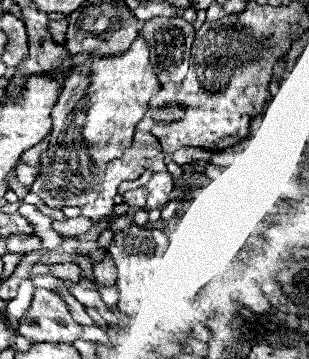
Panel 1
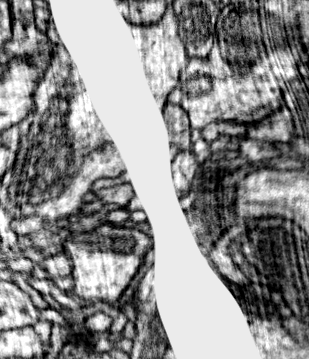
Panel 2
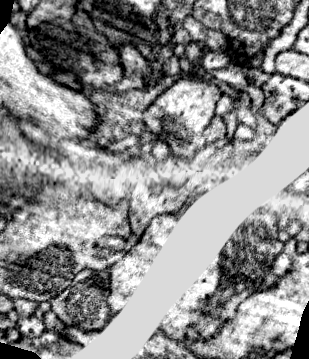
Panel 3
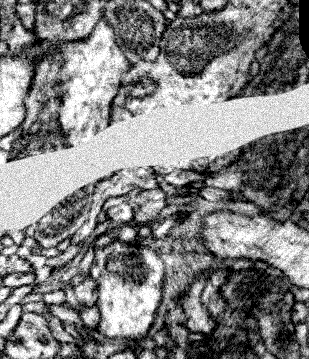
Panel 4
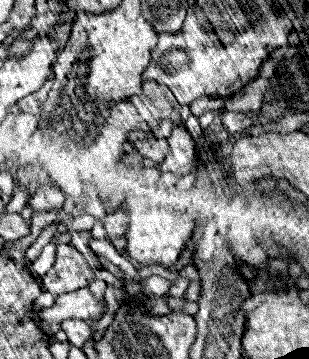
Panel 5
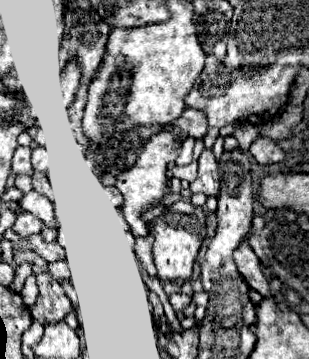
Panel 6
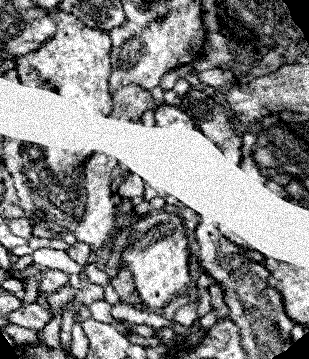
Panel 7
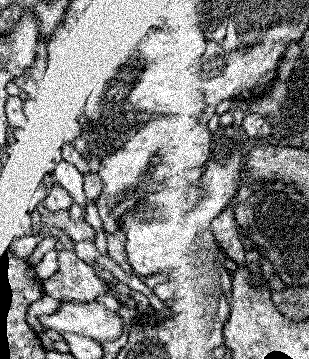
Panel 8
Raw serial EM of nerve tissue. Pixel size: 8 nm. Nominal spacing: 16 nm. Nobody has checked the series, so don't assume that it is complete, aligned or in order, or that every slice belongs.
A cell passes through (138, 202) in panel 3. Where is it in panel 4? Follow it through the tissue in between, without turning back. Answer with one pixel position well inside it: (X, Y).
(136, 174)

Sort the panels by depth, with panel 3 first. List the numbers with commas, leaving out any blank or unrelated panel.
3, 4, 1, 2, 5, 7, 8, 6

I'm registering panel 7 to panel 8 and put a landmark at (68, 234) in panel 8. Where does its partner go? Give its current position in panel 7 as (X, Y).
(78, 301)

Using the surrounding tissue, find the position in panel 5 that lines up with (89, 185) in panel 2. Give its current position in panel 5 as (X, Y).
(124, 135)

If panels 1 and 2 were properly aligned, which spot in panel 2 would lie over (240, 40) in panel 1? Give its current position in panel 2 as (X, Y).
(263, 28)

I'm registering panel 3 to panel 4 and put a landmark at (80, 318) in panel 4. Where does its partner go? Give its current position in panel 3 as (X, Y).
(233, 107)

